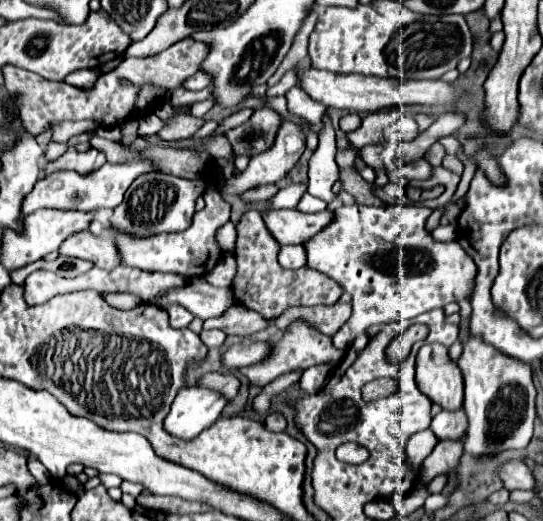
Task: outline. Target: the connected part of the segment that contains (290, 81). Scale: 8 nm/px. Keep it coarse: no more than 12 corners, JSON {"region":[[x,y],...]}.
{"region":[[286,72],[280,82],[268,88],[268,96],[284,96],[296,86],[296,72]]}

